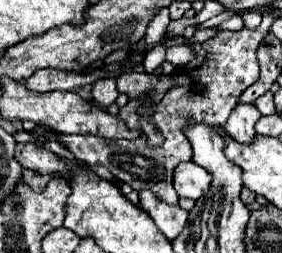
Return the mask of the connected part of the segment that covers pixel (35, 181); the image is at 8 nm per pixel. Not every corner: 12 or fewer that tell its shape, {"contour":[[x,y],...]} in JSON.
{"contour":[[23,171],[25,181],[33,191],[43,191],[51,175]]}

